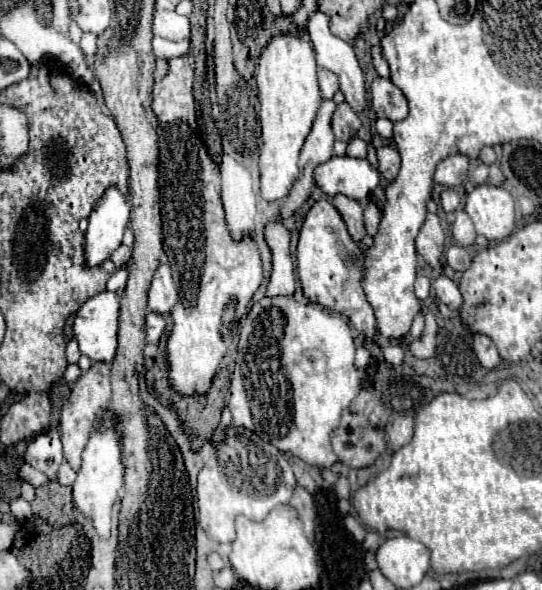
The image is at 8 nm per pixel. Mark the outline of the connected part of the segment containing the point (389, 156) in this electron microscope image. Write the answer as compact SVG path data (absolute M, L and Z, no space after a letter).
M381 146L377 150L377 158L379 158L379 172L385 176L387 182L391 182L401 166L401 156L397 152L397 148L393 146Z

